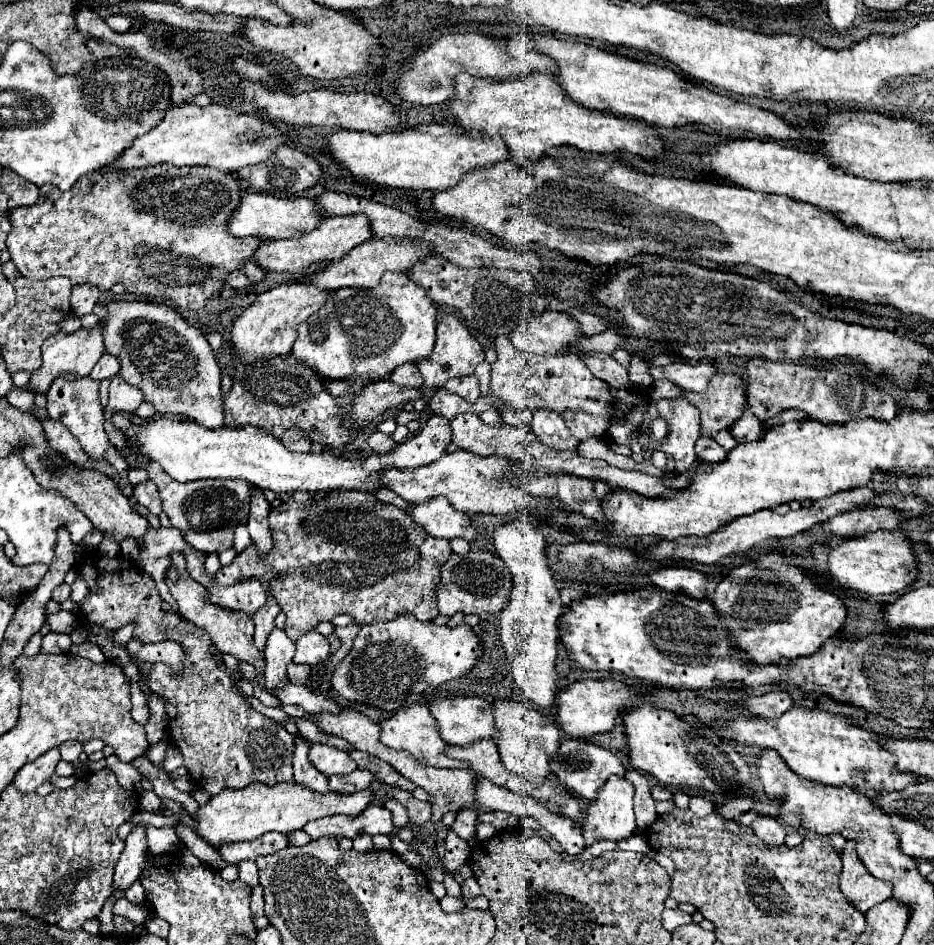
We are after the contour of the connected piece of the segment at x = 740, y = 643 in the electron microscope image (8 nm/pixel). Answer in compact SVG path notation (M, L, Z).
M768 554L768 562L762 556L756 562L736 568L712 594L720 620L728 624L730 640L738 650L746 652L756 664L772 664L780 658L810 656L842 630L846 604L836 594L808 580L804 570L790 558Z

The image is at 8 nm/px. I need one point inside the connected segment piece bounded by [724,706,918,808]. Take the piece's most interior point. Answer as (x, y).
(818, 746)

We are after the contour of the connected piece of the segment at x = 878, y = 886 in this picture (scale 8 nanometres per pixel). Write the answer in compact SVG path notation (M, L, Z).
M852 840L846 842L846 846L840 852L842 856L842 874L840 874L840 888L844 896L860 910L866 912L874 904L880 904L882 900L892 896L892 884L886 880L874 878L858 860L856 856L856 844Z

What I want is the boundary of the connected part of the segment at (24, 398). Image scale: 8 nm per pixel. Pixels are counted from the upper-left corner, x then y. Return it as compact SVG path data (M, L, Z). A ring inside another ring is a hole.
M12 388L6 398L12 406L16 406L24 412L30 412L34 406L34 392L28 392L26 388Z

